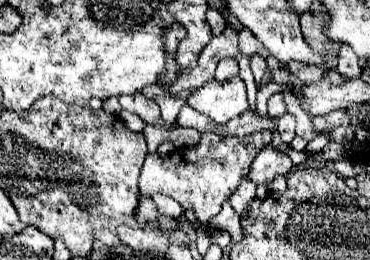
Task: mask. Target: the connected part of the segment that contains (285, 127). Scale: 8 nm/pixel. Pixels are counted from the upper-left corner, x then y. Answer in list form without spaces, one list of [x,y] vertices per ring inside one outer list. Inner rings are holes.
[[[284,114],[284,116],[280,116],[276,120],[276,124],[278,124],[278,134],[280,134],[282,142],[290,144],[294,140],[294,126],[296,126],[294,124],[294,118],[290,114]]]

